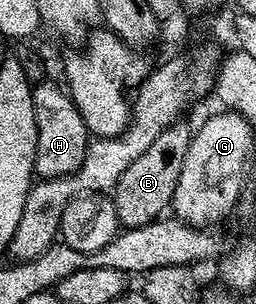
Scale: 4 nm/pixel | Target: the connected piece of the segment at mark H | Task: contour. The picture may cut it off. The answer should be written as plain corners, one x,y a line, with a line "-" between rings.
53,78
41,80
31,87
32,110
36,118
36,154
34,171
41,179
55,180
58,176
70,176
84,162
86,145
92,137
86,131
86,123
69,91

